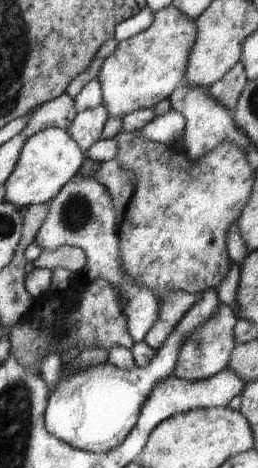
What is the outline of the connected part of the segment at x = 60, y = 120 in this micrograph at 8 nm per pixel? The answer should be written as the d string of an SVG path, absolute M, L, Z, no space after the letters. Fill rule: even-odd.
M62 94L59 98L41 105L30 119L27 119L23 134L28 139L41 131L57 127L68 131L78 112L72 97Z

